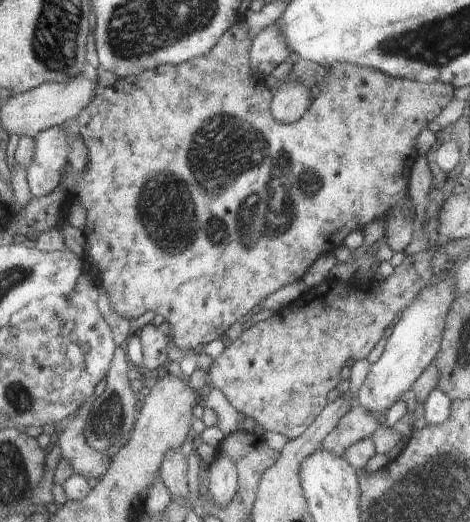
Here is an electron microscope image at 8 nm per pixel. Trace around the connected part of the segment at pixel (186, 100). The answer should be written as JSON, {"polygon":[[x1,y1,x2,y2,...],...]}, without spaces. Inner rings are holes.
{"polygon":[[245,21,235,23,215,44,207,55,177,65,159,65,134,76,119,78,115,85,101,89,93,97,93,101,76,117,76,129,84,141,89,163,83,175,77,177,71,166,63,171,63,179,59,187,51,194,43,197,32,196,24,207,23,221,38,232,44,232,58,227,60,205,67,202,80,203,87,211,86,224,82,229,87,240,85,260,87,267,96,283,105,289,105,295,117,315,128,320,138,319,146,311,157,313,158,320,164,320,171,326,171,344,181,351,194,351,199,345,207,345,214,339,226,337,226,332,239,319,247,319,257,305,261,305,265,297,283,289,287,285,299,281,307,273,307,269,315,263,321,255,334,252,343,244,345,236,350,231,363,230,367,223,375,219,385,218,386,243,397,251,404,249,413,241,413,220,415,206,409,196,409,179,411,168,417,154,416,139,421,130,427,128,429,122,437,121,437,117,446,105,454,98,453,85,434,81,425,83,417,80,396,78,382,71,369,67,345,63,329,63,321,70,325,76,323,91,313,99,311,107,305,115,293,123,275,121,271,115,272,90,265,85,263,76,255,77,251,63,249,63,249,47,254,36,247,31]]}

